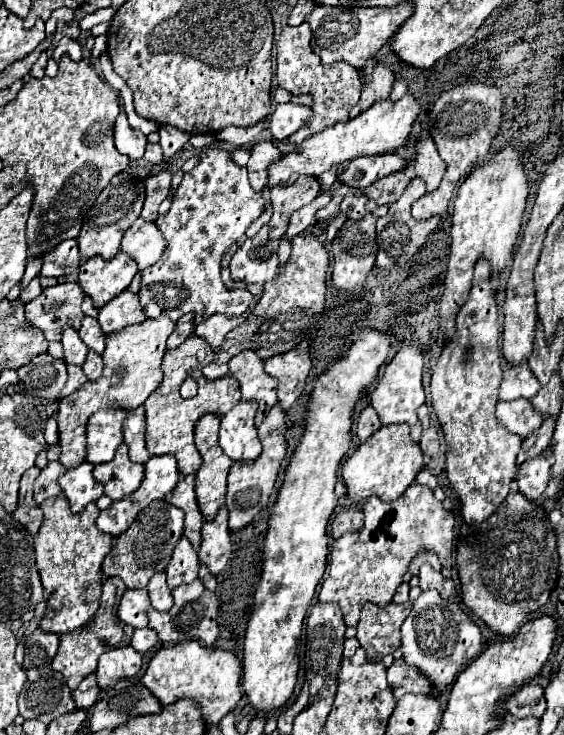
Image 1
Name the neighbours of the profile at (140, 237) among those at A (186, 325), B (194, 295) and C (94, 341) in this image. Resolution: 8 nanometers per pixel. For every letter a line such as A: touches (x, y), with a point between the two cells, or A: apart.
A: apart
B: touches (162, 249)
C: apart

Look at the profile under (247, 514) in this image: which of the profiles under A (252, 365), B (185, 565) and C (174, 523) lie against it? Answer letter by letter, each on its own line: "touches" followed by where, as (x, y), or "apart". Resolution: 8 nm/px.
A: touches (265, 416)
B: apart
C: apart

